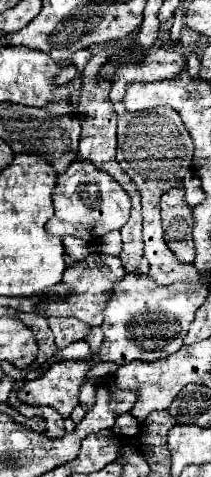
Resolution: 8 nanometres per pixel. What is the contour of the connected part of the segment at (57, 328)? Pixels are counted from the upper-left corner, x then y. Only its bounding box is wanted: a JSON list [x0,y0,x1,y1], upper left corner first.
[47,317,87,343]

